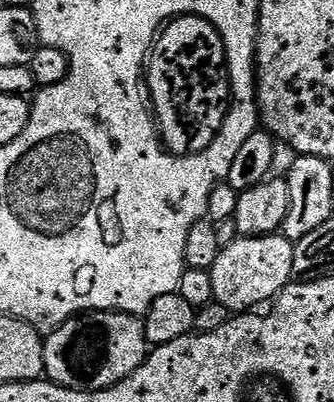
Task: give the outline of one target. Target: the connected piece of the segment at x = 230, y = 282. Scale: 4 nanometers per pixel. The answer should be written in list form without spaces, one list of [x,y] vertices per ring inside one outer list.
[[[284,234],[250,235],[238,237],[231,245],[221,249],[215,265],[209,271],[213,285],[213,297],[216,302],[222,303],[230,313],[249,313],[260,303],[268,304],[281,294],[284,287],[289,286],[293,279],[293,245],[294,240],[285,238]]]

